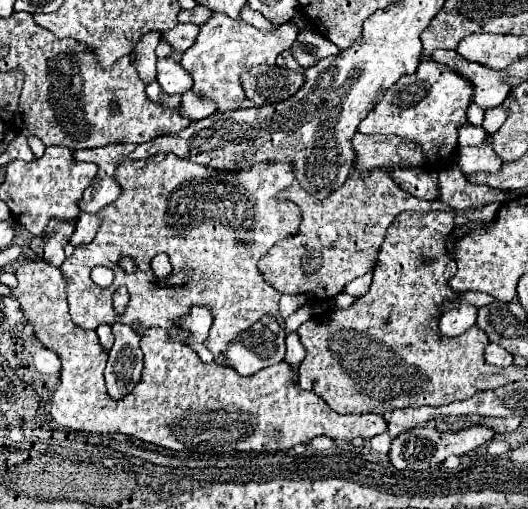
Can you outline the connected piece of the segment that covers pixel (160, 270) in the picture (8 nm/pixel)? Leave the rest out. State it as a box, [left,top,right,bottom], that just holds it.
[150,254,172,278]

